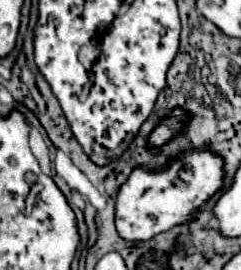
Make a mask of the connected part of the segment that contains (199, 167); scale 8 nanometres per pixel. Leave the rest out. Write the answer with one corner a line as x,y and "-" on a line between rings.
209,148
189,150
155,172
141,166
133,168
115,196
115,224
119,236
129,242
141,242
153,238
155,234
171,230
173,226
189,224
195,214
199,214
201,206
221,190
223,176
225,162

